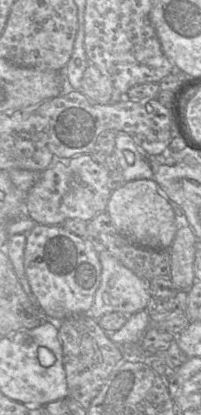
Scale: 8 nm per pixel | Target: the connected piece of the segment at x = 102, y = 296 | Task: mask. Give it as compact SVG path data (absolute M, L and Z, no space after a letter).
M106 251L99 253L99 259L101 263L101 282L96 290L94 302L85 315L98 320L104 314L111 312L122 312L126 315L132 315L144 310L151 298L149 281L138 277Z

